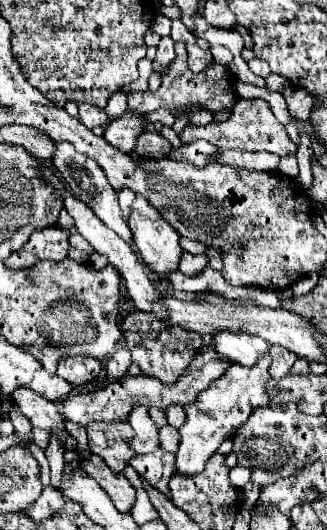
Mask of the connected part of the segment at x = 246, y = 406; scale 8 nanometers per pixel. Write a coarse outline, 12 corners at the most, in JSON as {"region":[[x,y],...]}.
{"region":[[271,355],[231,365],[179,427],[175,475],[197,475],[257,407]]}

